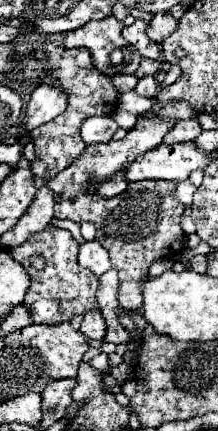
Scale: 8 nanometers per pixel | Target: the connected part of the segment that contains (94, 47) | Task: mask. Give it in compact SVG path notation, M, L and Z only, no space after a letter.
M108 16L102 20L92 20L92 22L84 24L82 28L68 32L64 38L64 46L66 48L78 48L78 46L88 48L88 52L92 54L92 62L94 62L96 70L106 74L106 76L134 74L142 56L132 44L126 44L126 40L122 38L122 28L124 28L124 22L118 22L114 16Z

